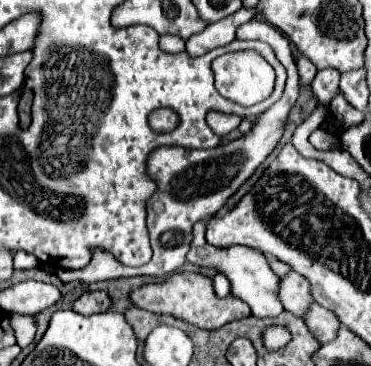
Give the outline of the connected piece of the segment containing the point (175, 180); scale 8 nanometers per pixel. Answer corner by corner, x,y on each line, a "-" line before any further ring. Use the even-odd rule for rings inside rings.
259,20
241,24
237,28
237,38
239,40
245,40
245,38
261,40
261,42
267,42
275,50
277,60
287,68
287,74
289,74
281,100
275,102
265,114
259,116
257,124
247,136
241,136
229,144
221,144
209,150
191,150
191,148
181,148
181,146
155,148
147,160
147,172
155,176
155,182
159,186
157,194
151,196
151,200
147,202
147,228
151,234
151,248
153,248
151,262
139,268
131,268
131,266
119,264
113,256
107,256
104,250
97,249
93,250
91,264
87,264
87,268
55,270
55,274
63,282
79,280
79,282
91,284
95,280
85,280
85,278
115,280
115,278
125,278
125,276
167,276
175,272
185,262
185,256
189,252
189,246
193,240
193,224
219,212
227,204
227,200
245,184
245,180
261,166
261,162
273,152
273,148
277,146
283,134
287,114
291,106
297,102
299,92
301,92
299,74
297,74
297,66
291,54
291,46
289,46
289,40
281,32
277,32
271,24
259,22

